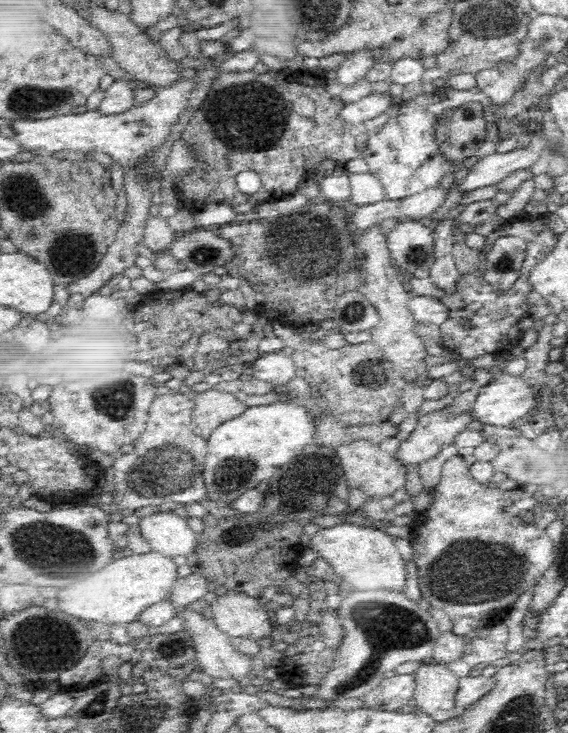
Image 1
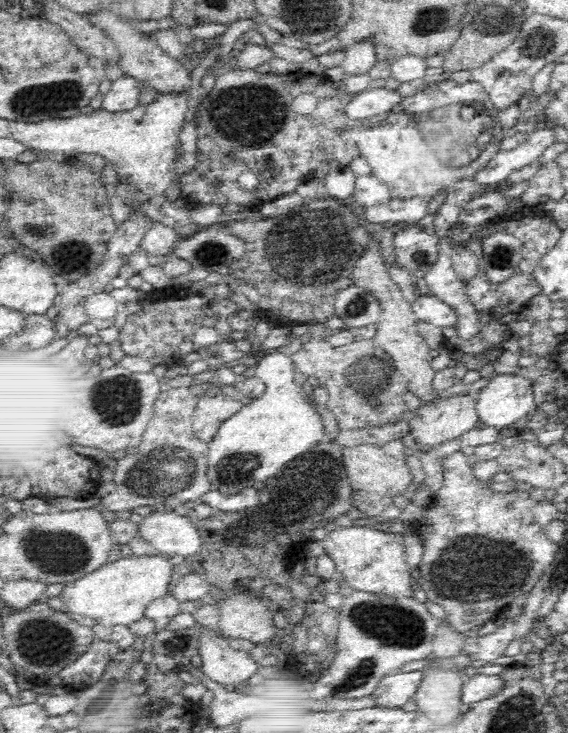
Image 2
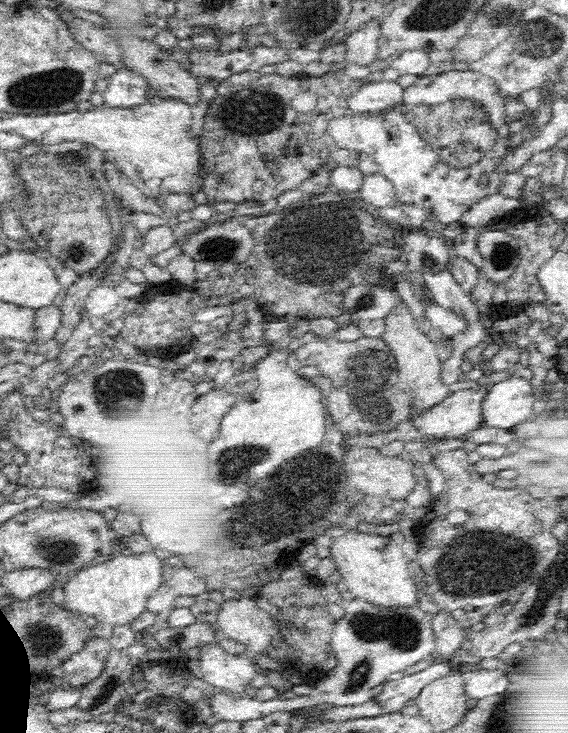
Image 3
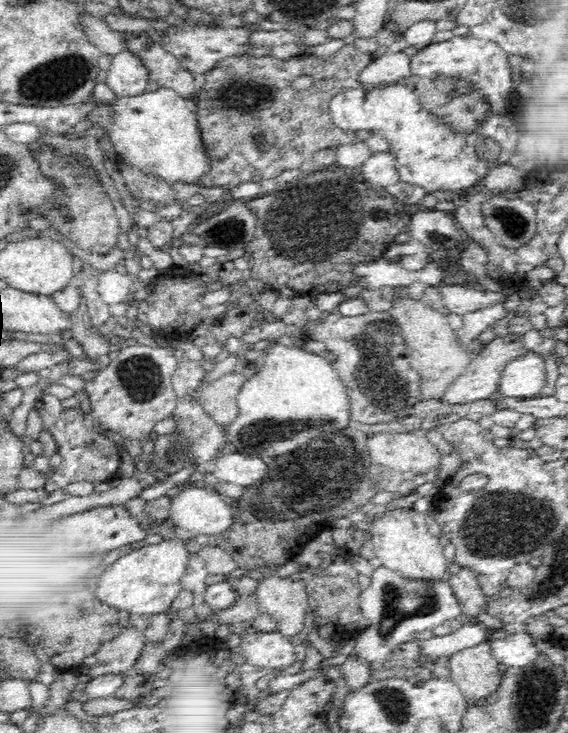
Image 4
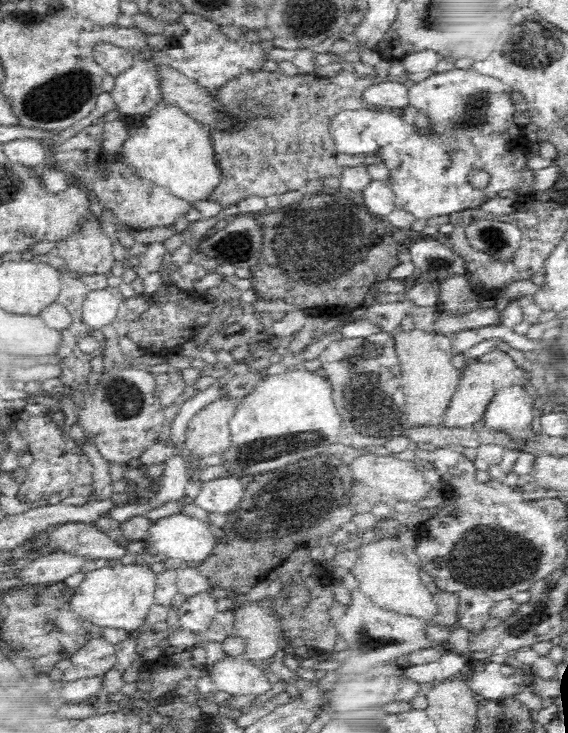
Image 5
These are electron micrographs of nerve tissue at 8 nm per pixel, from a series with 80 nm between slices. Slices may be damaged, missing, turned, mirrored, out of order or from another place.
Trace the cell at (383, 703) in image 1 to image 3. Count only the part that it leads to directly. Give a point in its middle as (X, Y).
(395, 695)

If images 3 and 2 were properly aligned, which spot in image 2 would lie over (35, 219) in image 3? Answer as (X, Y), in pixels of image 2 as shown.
(36, 225)

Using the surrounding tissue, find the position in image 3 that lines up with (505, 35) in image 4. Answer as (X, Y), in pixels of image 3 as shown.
(510, 71)

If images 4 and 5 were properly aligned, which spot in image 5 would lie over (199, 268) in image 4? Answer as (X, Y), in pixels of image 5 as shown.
(194, 286)

